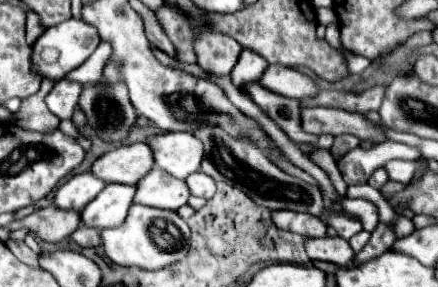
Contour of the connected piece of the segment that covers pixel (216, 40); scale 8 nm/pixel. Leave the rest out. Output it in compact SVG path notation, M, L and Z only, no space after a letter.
M198 27L196 31L196 57L198 65L214 75L230 75L232 67L238 61L238 55L242 53L242 45L236 43L232 37L222 33L212 33L204 27Z

